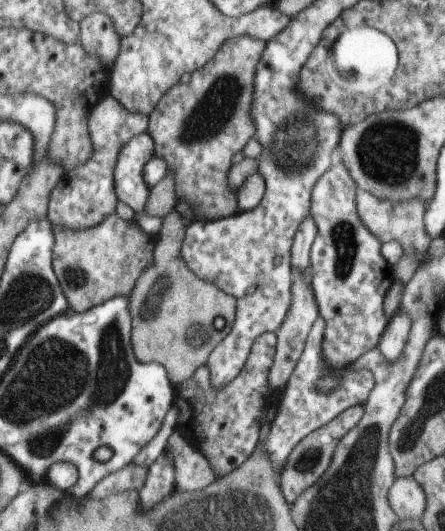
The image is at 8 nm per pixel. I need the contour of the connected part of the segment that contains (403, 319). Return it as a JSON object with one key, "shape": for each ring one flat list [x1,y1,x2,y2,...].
{"shape":[[401,307,387,325,387,330,382,336,382,340,376,348,376,352,380,356,380,360,386,360,386,362,396,362,408,340,408,334,411,330,410,316,404,312,404,308]]}

